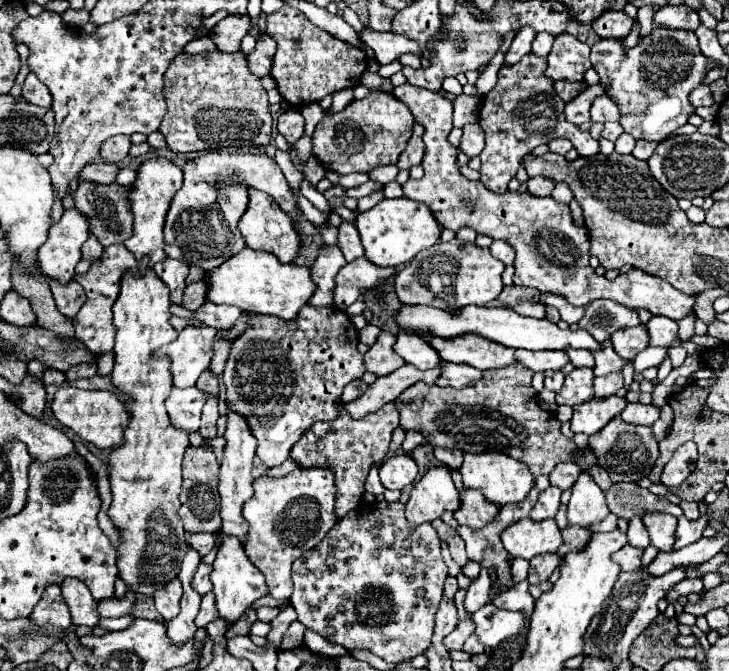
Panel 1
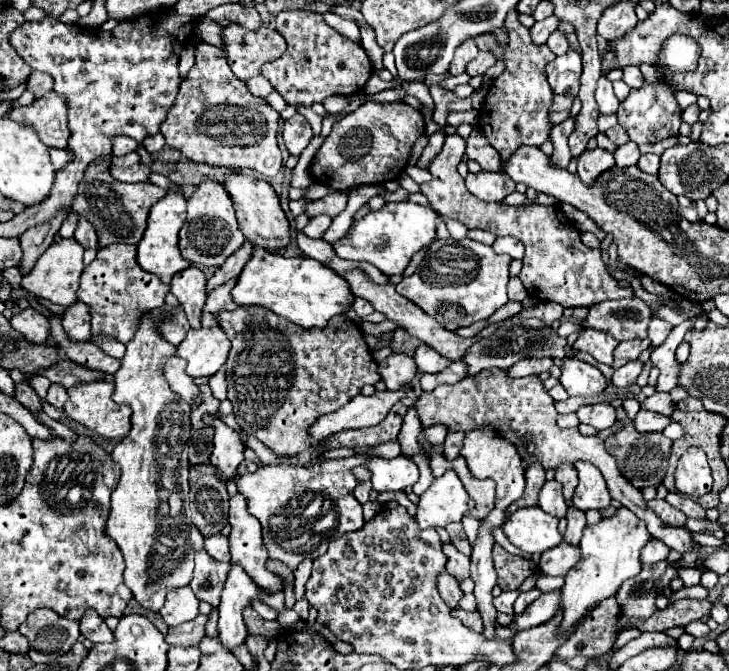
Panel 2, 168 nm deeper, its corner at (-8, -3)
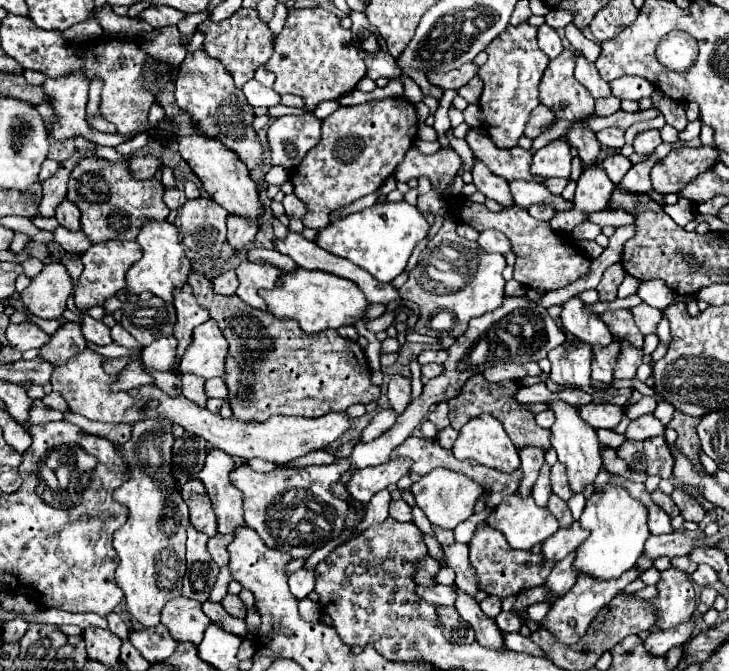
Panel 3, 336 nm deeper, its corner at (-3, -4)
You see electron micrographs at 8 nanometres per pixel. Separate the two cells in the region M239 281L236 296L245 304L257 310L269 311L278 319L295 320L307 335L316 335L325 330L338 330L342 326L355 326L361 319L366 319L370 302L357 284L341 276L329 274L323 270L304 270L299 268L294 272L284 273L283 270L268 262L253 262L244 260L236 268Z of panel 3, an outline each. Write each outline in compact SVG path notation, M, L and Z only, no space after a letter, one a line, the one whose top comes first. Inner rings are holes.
M247 259L240 262L235 271L239 281L236 296L251 308L268 311L266 301L260 297L258 291L277 288L283 276L283 270L268 262L250 262Z
M299 267L294 272L283 273L277 288L260 289L258 294L266 301L268 311L273 316L278 319L295 320L307 335L316 335L328 329L338 330L342 326L355 326L359 320L366 319L367 309L370 307L366 295L354 282L323 270L304 270Z

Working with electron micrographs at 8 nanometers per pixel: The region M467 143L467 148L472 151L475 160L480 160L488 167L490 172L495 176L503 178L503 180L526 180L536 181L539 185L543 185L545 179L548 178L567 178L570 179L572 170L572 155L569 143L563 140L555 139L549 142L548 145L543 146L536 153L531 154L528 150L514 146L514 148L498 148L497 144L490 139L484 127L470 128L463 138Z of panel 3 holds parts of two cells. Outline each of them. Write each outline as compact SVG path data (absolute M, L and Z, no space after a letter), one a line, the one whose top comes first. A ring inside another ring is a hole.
M484 127L470 128L463 138L467 148L472 151L475 160L480 160L490 172L503 180L536 181L543 185L545 178L536 177L530 173L530 164L533 154L528 150L514 146L514 148L498 148L490 139Z
M555 139L533 154L530 173L541 178L570 179L572 170L572 155L569 143Z

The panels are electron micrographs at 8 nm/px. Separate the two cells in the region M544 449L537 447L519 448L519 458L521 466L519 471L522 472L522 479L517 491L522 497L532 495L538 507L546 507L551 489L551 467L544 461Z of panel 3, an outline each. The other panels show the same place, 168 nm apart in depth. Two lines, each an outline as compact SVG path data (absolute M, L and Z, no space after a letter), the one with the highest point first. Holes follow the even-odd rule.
M531 445L519 448L519 458L521 461L519 471L522 472L522 479L517 491L522 497L531 495L531 488L534 487L540 474L540 469L545 464L544 452L544 449L531 447Z
M545 463L540 469L540 474L534 487L531 488L531 495L538 504L538 507L546 507L550 495L553 493L551 489L551 467Z

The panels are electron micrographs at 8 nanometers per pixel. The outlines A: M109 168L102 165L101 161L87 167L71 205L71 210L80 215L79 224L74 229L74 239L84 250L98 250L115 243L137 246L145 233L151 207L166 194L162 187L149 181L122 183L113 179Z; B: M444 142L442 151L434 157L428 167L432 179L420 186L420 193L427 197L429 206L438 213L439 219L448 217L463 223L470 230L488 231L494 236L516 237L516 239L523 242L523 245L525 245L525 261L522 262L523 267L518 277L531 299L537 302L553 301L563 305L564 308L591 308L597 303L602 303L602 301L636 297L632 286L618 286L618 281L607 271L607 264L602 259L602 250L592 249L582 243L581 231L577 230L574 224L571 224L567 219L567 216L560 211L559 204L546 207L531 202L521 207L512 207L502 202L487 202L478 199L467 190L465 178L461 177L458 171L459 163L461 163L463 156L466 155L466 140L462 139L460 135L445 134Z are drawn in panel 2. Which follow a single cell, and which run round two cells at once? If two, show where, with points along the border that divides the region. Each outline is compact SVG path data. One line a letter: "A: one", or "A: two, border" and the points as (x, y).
A: two, border (80, 217), (82, 216), (94, 228), (100, 246)
B: one

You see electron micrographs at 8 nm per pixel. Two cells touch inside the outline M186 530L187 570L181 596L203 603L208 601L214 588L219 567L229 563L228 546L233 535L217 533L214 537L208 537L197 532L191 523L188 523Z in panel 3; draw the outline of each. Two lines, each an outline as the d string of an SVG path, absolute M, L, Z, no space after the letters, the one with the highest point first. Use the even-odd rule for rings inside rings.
M188 523L186 562L187 570L183 578L181 596L197 602L206 602L214 588L219 567L209 554L207 534L197 532L194 525Z
M220 533L208 539L207 547L209 554L218 567L226 566L229 563L228 546L231 540L233 540L233 535Z

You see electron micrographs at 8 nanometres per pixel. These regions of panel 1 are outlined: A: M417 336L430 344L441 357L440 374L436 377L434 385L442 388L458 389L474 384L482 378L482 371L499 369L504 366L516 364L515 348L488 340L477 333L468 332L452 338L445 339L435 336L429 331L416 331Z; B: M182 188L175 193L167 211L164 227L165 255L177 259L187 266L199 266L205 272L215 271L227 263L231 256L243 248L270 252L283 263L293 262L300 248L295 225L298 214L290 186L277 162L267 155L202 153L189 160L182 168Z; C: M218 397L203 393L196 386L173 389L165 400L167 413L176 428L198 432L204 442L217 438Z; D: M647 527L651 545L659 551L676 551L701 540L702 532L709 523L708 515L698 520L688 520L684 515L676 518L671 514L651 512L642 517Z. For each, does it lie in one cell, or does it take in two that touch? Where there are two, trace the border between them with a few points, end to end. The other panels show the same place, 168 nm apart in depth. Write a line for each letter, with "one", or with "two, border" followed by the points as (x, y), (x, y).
A: two, border (442, 361), (466, 363), (481, 371)
B: two, border (295, 222), (268, 193), (250, 186), (246, 190), (246, 208), (237, 223), (246, 246)
C: two, border (206, 393), (201, 412), (197, 431)
D: two, border (678, 519), (675, 535), (672, 550)

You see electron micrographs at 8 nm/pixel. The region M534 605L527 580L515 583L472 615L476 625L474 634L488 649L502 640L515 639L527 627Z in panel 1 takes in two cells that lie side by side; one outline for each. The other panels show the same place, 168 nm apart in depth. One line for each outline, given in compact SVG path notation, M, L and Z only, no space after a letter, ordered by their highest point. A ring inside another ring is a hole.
M523 580L506 591L500 591L492 600L492 604L503 610L524 611L530 616L534 611L535 600L529 594L527 580Z
M486 604L472 615L475 622L474 634L484 646L492 648L499 642L515 639L529 623L529 616L524 611L508 611Z

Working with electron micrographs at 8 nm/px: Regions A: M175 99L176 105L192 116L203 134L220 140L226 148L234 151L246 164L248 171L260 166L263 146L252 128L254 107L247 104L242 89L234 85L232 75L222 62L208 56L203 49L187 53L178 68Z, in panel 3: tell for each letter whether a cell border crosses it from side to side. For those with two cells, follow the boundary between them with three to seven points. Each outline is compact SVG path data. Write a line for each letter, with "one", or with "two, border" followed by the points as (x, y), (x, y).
A: one

